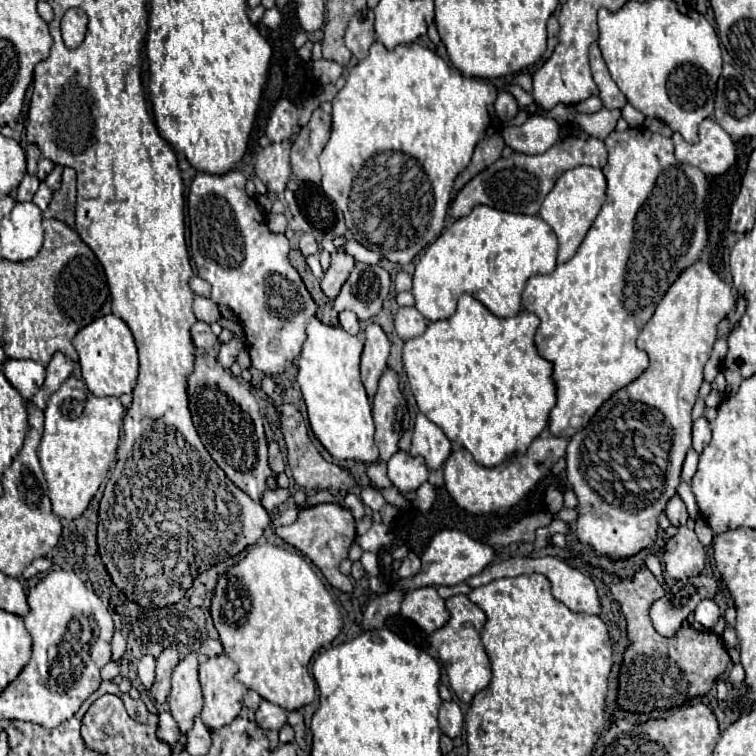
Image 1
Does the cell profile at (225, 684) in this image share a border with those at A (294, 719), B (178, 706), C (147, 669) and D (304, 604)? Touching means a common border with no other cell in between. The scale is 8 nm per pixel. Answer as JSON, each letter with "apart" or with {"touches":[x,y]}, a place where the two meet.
{"A":"apart","B":{"touches":[200,687]},"C":"apart","D":{"touches":[237,670]}}

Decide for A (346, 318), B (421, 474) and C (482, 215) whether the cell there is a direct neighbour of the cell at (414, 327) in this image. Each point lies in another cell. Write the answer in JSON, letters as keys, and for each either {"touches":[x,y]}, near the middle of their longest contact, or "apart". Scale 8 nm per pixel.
{"A":"apart","B":"apart","C":{"touches":[421,313]}}

